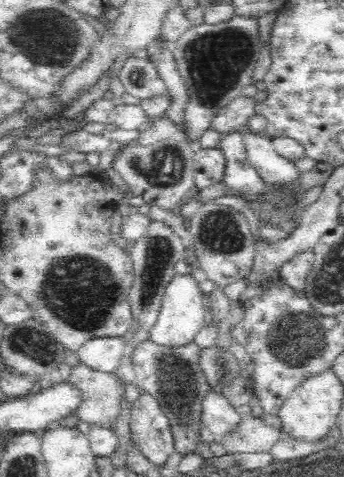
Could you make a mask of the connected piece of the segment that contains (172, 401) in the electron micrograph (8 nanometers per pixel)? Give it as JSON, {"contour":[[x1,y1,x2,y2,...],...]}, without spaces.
{"contour":[[149,337,138,341,132,349,135,385,151,393,169,417,174,431,176,452,186,456,194,453,200,442,199,421,202,399,211,389,203,370,201,349,193,341,180,346,164,346]]}

